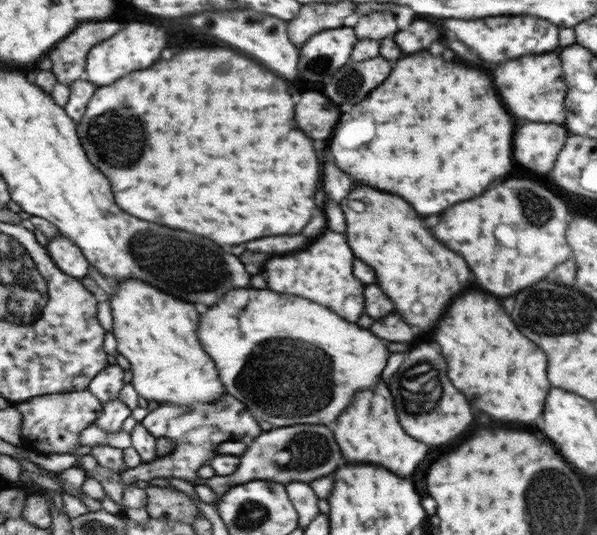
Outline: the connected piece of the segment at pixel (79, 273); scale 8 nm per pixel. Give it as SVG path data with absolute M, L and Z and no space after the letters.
M60 234L48 241L47 248L56 265L64 273L68 273L79 280L89 276L88 271L90 271L91 263L84 255L82 248L76 245L72 239Z

